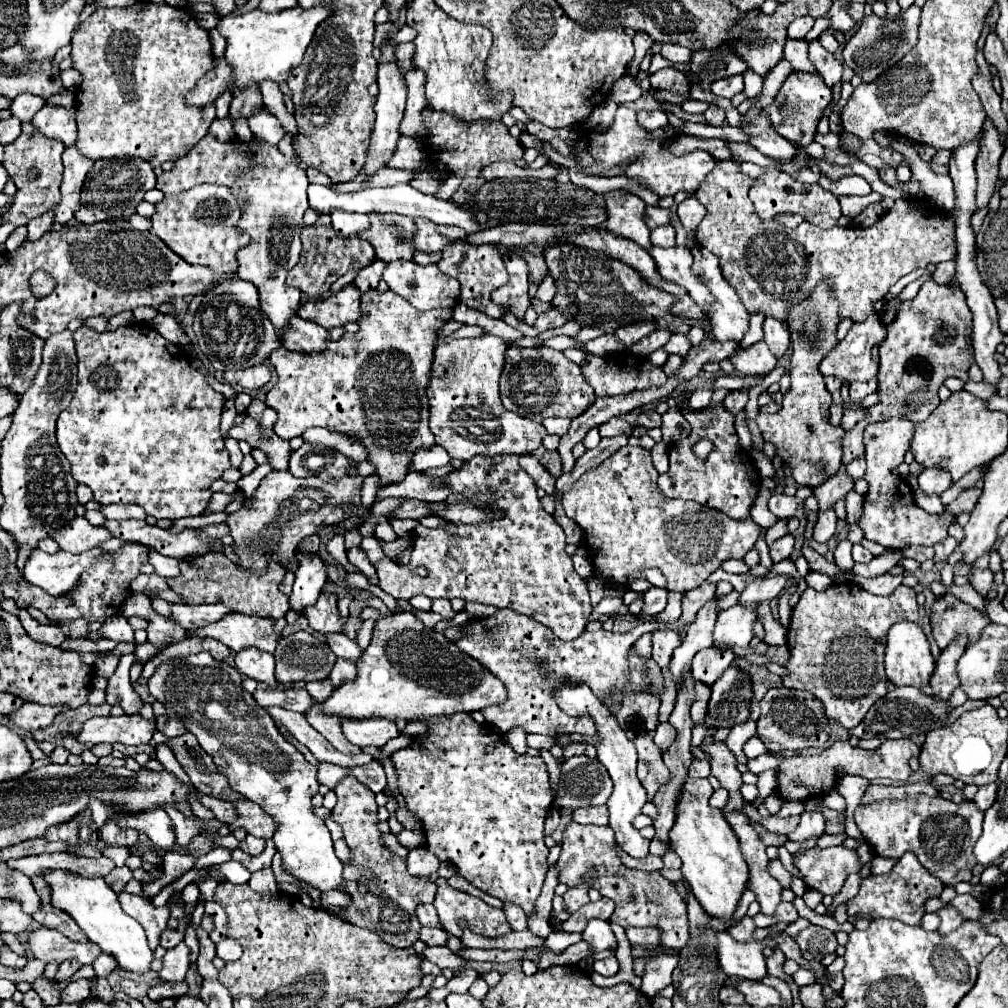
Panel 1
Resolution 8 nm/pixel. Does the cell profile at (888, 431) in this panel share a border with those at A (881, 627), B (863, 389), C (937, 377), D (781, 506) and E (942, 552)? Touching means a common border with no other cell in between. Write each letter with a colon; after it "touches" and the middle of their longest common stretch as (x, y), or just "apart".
A: apart
B: apart
C: touches (881, 421)
D: apart
E: touches (941, 541)

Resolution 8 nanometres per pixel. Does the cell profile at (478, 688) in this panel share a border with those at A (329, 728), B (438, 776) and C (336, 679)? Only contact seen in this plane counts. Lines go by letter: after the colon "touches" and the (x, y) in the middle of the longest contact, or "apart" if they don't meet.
A: touches (328, 714)
B: touches (446, 715)
C: touches (350, 680)

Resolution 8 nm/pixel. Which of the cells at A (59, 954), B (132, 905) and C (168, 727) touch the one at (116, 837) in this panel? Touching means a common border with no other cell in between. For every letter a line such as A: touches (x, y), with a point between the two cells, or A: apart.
A: apart
B: apart
C: apart

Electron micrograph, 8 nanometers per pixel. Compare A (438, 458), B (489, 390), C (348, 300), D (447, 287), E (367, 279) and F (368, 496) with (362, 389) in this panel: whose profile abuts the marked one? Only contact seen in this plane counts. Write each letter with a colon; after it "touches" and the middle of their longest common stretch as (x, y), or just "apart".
A: touches (416, 452)
B: touches (428, 398)
C: touches (359, 308)
D: touches (416, 307)
E: touches (369, 291)
F: touches (378, 480)

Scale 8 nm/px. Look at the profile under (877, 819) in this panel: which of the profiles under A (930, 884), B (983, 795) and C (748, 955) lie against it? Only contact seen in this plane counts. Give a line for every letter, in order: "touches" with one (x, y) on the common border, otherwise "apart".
A: touches (923, 866)
B: touches (976, 806)
C: apart

